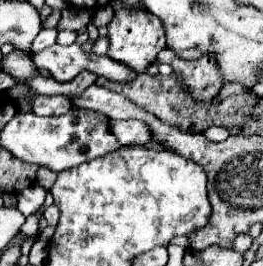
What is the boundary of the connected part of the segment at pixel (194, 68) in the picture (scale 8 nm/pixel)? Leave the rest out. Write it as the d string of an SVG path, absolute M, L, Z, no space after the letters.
M166 47L158 55L158 63L168 63L182 77L190 75L190 79L178 81L182 83L184 91L192 95L194 101L210 101L222 89L222 81L218 81L218 69L214 67L214 59L202 57L198 61L184 61L176 57L172 49Z

